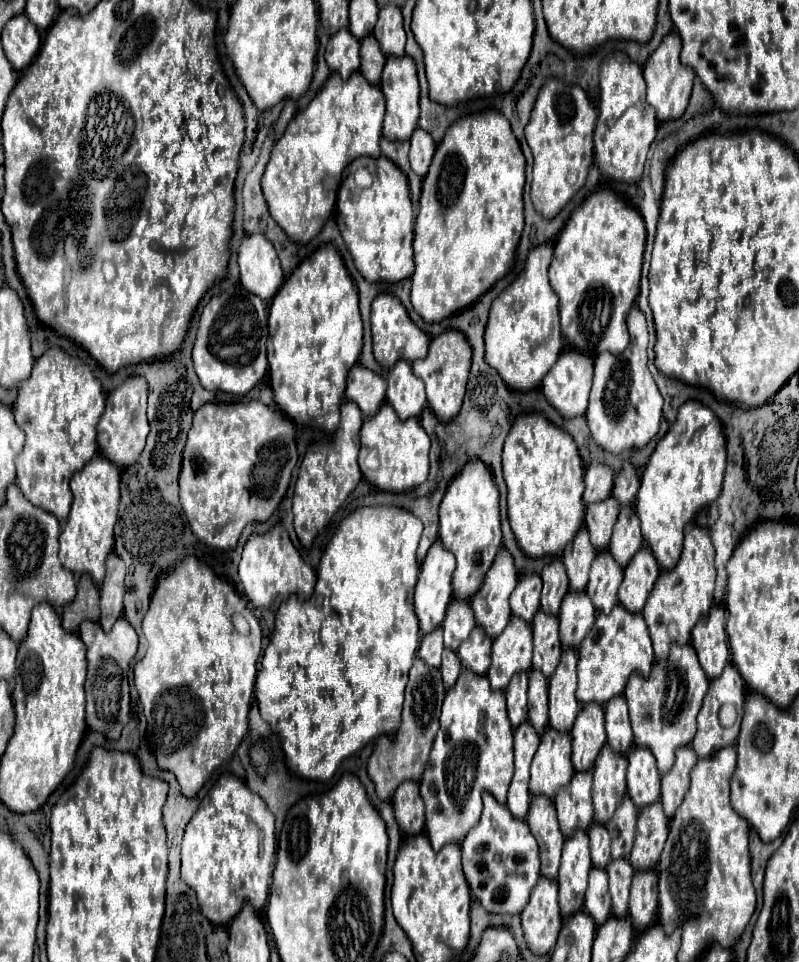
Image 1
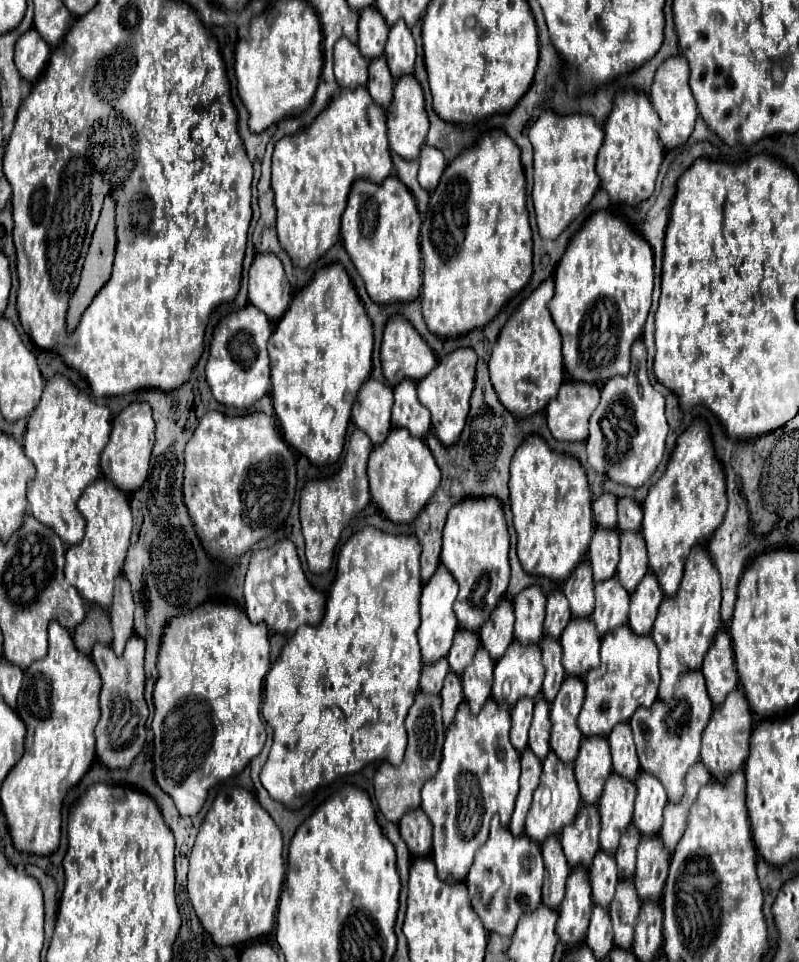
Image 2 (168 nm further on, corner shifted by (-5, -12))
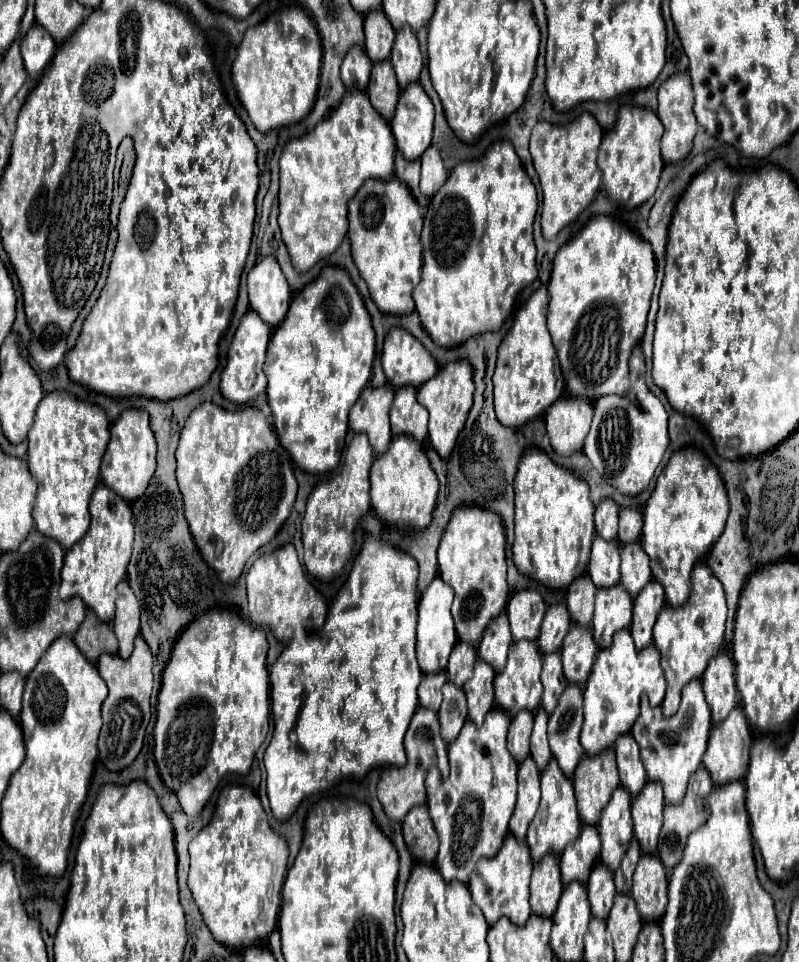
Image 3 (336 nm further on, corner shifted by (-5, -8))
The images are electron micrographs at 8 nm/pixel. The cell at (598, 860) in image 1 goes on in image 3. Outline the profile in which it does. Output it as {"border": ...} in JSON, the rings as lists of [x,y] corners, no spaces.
{"border":[[[599,862],[597,868],[593,868],[593,876],[589,878],[587,892],[589,892],[593,916],[607,918],[617,892],[615,892],[615,882],[613,882],[613,872],[605,864]]]}

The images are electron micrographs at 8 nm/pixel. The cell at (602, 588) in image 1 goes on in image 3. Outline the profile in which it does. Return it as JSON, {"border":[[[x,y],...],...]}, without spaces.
{"border":[[[621,584],[599,588],[595,596],[595,616],[593,616],[593,638],[605,648],[611,644],[611,638],[617,630],[631,624],[633,598]]]}

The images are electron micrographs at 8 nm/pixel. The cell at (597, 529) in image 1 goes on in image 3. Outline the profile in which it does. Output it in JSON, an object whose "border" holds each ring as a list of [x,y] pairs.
{"border":[[[595,536],[589,560],[589,576],[597,588],[619,582],[619,540],[605,540]]]}

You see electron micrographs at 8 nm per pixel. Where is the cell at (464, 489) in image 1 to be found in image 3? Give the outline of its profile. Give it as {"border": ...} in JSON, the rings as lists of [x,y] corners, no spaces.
{"border":[[[461,506],[451,514],[451,520],[441,536],[437,550],[439,576],[453,586],[453,620],[457,638],[463,642],[479,642],[489,620],[505,610],[509,588],[507,588],[507,558],[505,558],[505,528],[501,516],[495,512]]]}

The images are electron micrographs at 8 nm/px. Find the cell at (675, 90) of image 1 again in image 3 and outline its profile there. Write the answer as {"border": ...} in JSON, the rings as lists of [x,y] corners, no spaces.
{"border":[[[687,72],[673,74],[665,84],[659,88],[659,110],[657,116],[661,118],[665,132],[661,138],[661,156],[665,162],[677,162],[685,158],[691,150],[693,136],[697,132],[697,120],[693,114],[693,94],[691,94],[691,78]]]}

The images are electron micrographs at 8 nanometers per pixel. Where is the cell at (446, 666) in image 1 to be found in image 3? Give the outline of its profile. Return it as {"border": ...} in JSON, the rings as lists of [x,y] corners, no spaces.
{"border":[[[455,684],[443,686],[443,704],[439,708],[439,722],[441,722],[441,734],[445,742],[451,742],[459,736],[459,730],[463,722],[467,720],[467,702],[465,692],[457,688]]]}

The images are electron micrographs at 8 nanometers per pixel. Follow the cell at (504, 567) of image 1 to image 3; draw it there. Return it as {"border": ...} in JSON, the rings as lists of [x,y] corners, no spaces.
{"border":[[[501,612],[501,616],[493,618],[483,632],[483,638],[479,642],[479,658],[483,658],[487,664],[491,664],[495,668],[495,672],[503,670],[511,642],[513,642],[513,638],[511,638],[511,630],[509,630],[509,618],[505,616],[505,612]]]}

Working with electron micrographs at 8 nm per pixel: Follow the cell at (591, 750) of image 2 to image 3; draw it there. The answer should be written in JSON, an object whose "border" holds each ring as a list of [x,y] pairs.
{"border":[[[613,752],[601,756],[585,756],[573,774],[579,816],[585,824],[597,824],[601,810],[619,786],[619,774]]]}

